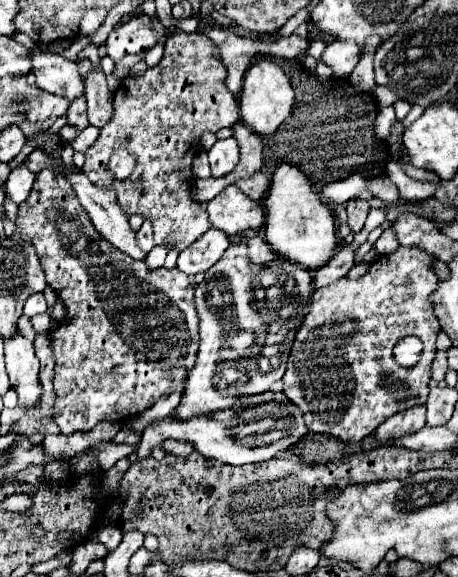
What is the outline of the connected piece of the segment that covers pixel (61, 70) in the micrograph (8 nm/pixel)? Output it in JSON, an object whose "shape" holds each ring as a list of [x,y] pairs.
{"shape":[[[39,47],[31,53],[33,73],[37,77],[35,85],[47,93],[61,95],[69,101],[75,101],[85,93],[83,77],[77,71],[73,61],[63,59],[57,53],[43,53]]]}

